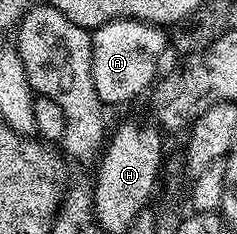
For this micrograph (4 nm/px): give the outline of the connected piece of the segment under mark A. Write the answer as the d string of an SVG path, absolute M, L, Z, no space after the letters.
M111 20L107 24L91 32L91 49L93 50L93 86L97 90L97 98L104 106L111 104L127 104L134 96L150 89L156 83L155 71L159 68L159 59L163 51L168 51L169 36L160 25L147 24L143 20Z

